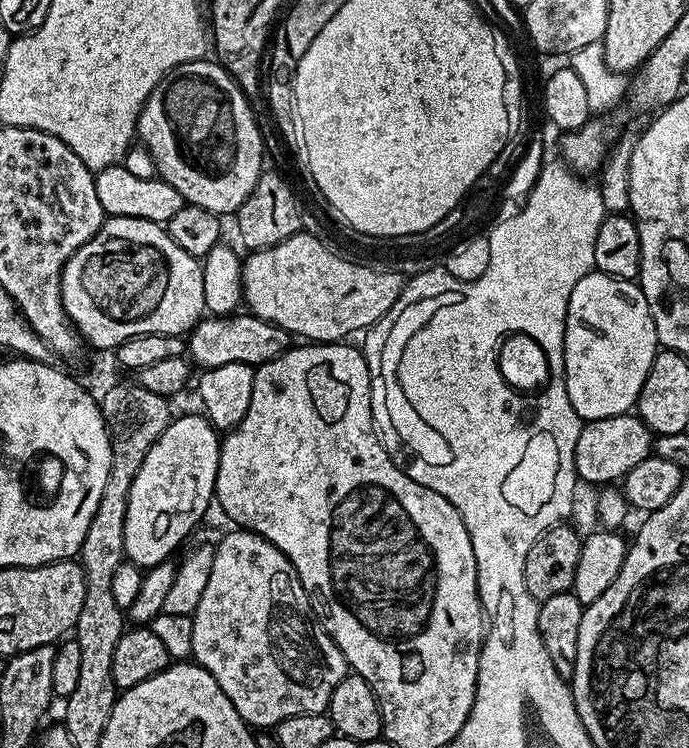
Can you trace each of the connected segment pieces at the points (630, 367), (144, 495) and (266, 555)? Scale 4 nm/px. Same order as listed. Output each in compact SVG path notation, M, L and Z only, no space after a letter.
M589 270L581 280L579 277L573 283L568 317L564 323L564 381L570 406L574 406L581 421L623 416L626 410L635 409L657 351L654 318L639 283L619 280L595 270Z
M177 415L158 442L150 446L142 466L138 466L138 474L134 474L134 482L130 482L126 502L122 542L127 563L141 570L153 568L169 559L171 552L195 530L208 503L211 505L214 500L220 441L206 415Z
M232 530L228 532L217 543L214 548L214 564L210 566L210 578L206 581L206 590L202 590L202 598L198 602L195 612L192 613L192 629L194 630L194 642L192 643L191 659L197 664L201 664L208 673L222 686L222 694L230 698L234 710L244 719L245 724L256 730L272 730L286 718L294 718L298 714L318 714L327 713L330 694L334 694L334 686L342 682L342 678L349 675L350 669L344 656L338 650L338 646L324 633L322 625L316 621L312 610L312 604L308 601L306 590L294 570L294 566L268 540L257 536L255 532L247 530Z

